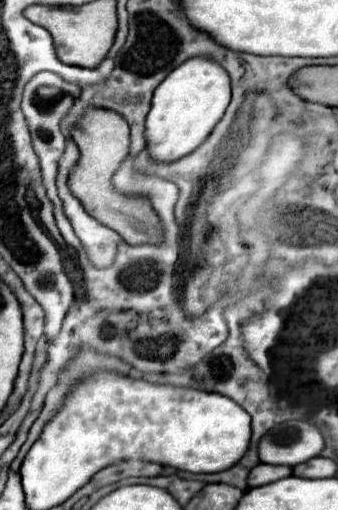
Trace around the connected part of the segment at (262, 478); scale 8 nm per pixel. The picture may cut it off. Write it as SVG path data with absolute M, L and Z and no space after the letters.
M257 464L251 474L249 474L249 486L263 486L263 484L271 484L275 480L287 478L293 474L293 468L289 466L271 466L271 464Z

